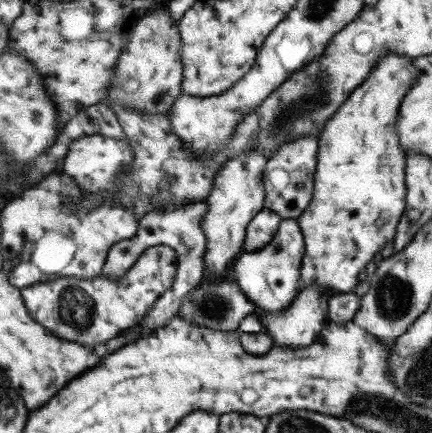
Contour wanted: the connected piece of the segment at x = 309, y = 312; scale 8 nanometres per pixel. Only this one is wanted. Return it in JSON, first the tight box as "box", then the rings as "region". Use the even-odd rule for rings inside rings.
{"box":[258,288,340,349],"region":[[[302,288],[297,293],[291,303],[280,312],[268,313],[259,311],[258,315],[265,327],[265,331],[270,334],[276,347],[280,349],[300,349],[308,347],[317,339],[318,334],[326,327],[328,318],[328,304],[330,298],[336,293],[340,293],[334,288]]]}

